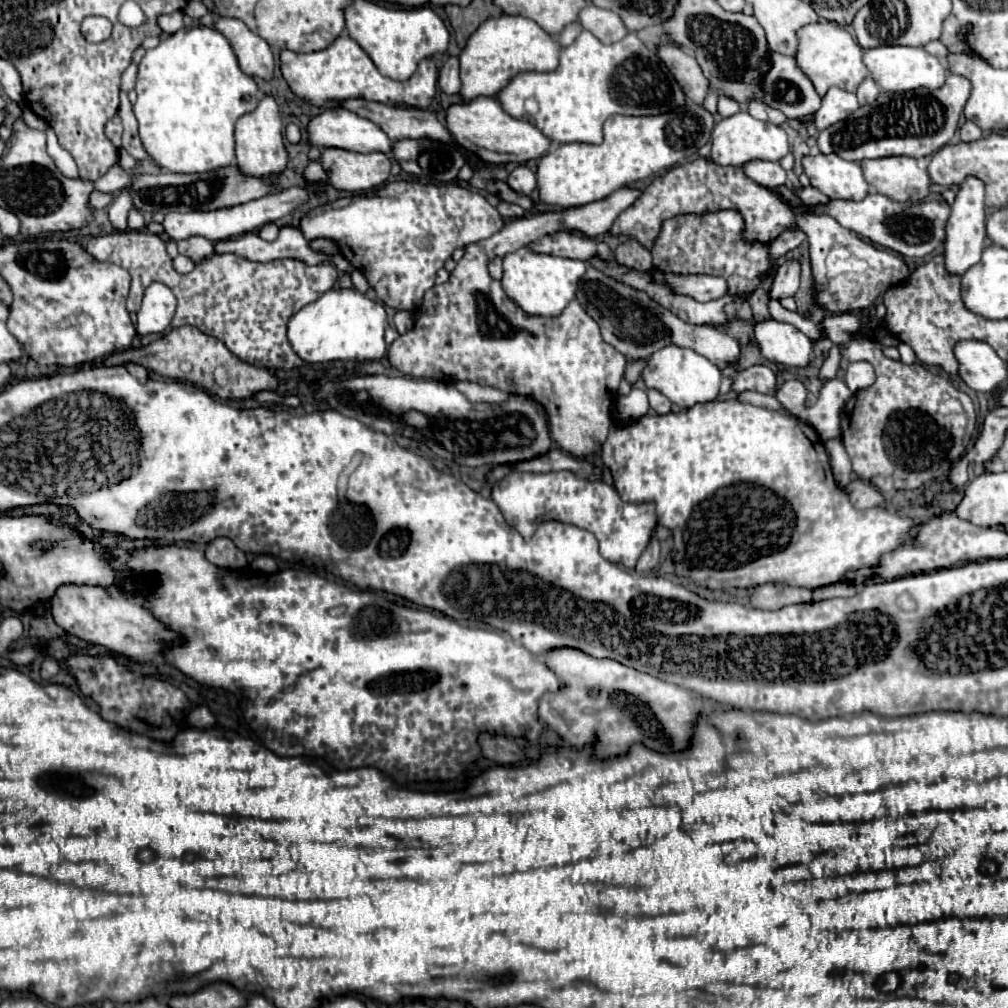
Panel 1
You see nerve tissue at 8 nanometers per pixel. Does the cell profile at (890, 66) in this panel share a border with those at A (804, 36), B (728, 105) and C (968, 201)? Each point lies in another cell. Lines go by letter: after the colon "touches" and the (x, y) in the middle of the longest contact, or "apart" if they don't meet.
A: touches (864, 63)
B: apart
C: apart

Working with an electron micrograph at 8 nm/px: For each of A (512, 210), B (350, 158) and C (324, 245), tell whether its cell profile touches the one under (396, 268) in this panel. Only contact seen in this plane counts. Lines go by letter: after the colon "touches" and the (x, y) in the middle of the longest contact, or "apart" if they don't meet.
A: touches (500, 214)
B: touches (371, 190)
C: touches (329, 239)

